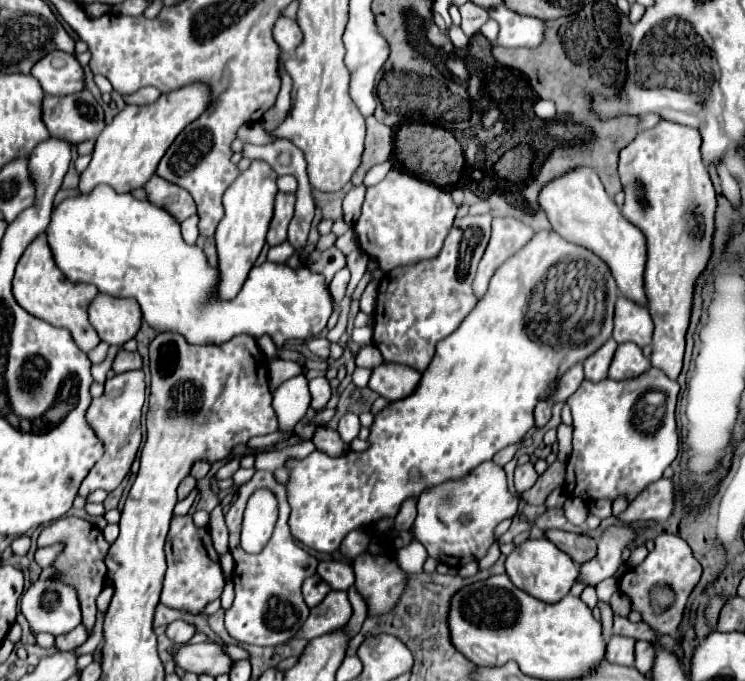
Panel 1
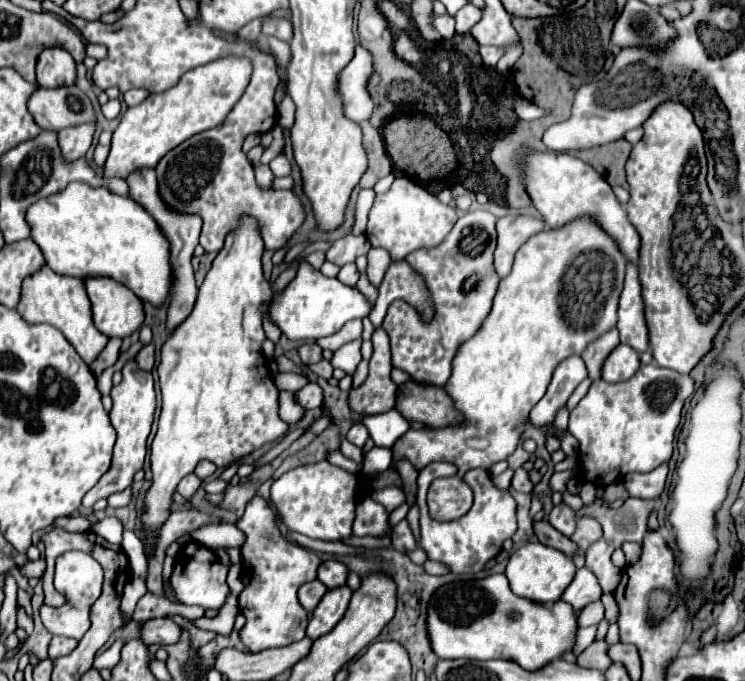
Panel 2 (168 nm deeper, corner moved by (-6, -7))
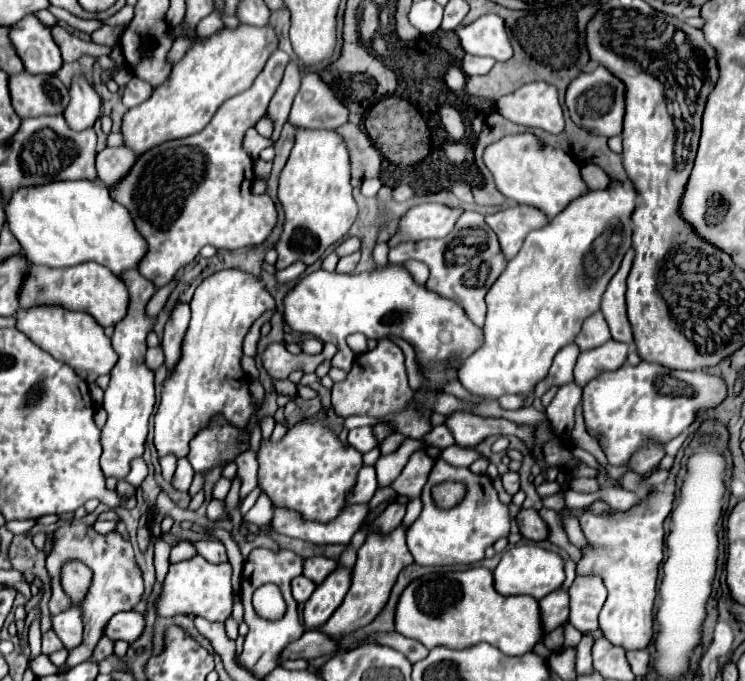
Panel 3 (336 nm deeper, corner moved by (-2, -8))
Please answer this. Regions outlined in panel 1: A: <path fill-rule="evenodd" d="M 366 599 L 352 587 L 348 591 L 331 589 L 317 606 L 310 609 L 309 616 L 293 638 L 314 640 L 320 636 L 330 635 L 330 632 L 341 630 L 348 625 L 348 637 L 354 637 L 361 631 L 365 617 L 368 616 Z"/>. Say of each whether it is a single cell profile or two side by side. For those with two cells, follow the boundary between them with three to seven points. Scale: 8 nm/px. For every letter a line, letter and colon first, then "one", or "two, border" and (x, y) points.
A: two, border (347, 591), (346, 596), (351, 606), (348, 624)

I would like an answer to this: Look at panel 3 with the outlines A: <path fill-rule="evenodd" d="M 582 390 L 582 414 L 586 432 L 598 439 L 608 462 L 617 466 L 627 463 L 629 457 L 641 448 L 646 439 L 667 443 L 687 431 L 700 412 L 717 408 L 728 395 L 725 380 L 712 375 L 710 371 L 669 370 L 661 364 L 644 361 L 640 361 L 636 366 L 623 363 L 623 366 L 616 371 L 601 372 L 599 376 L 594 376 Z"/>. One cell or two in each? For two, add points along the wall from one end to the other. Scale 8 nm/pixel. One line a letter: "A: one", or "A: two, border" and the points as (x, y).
A: one

